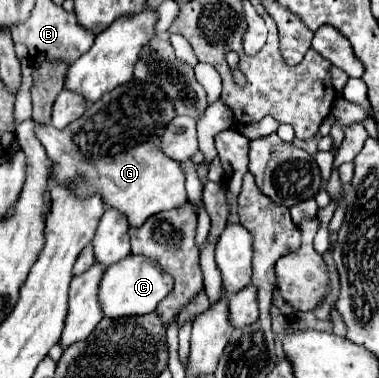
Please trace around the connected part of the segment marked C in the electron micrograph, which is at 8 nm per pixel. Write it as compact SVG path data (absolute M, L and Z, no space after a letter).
M129 254L125 260L119 260L117 264L111 264L101 280L99 288L99 300L103 306L103 314L109 318L119 316L139 316L149 314L157 308L157 304L173 290L173 276L161 272L157 264L149 264L145 256Z

